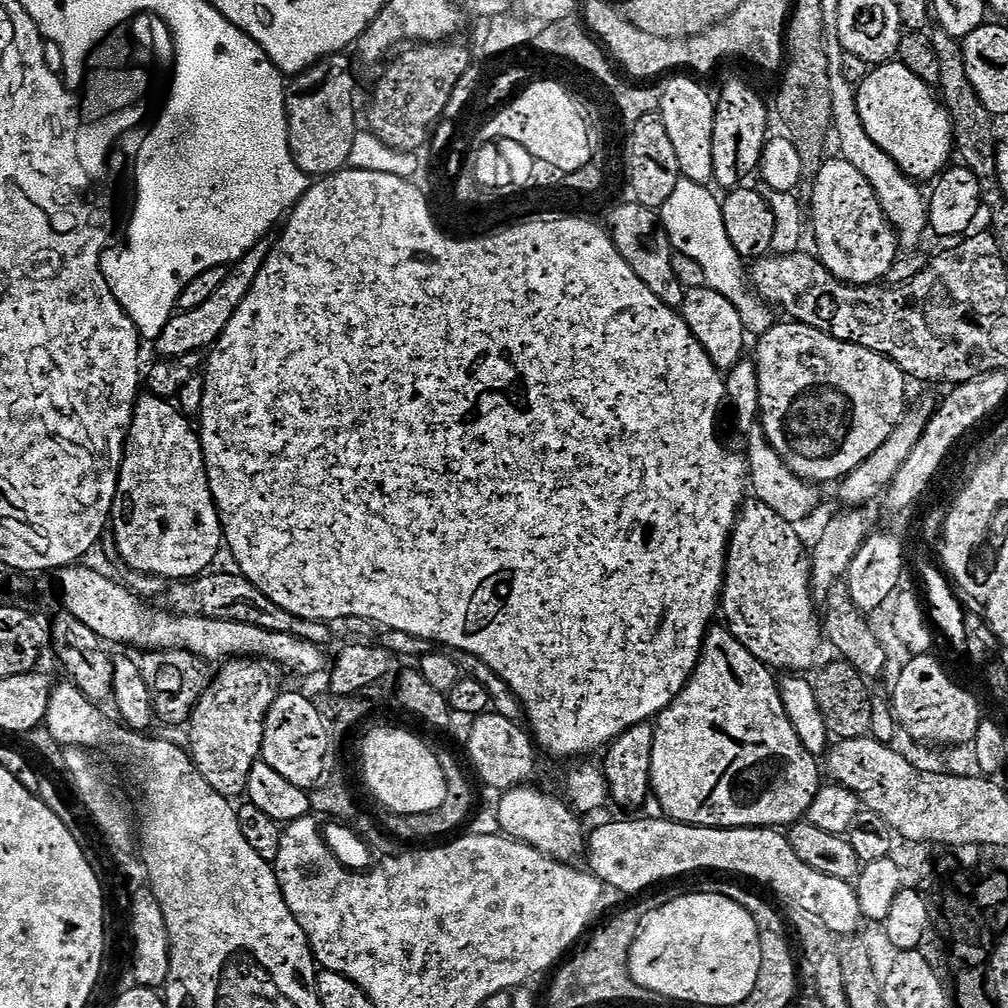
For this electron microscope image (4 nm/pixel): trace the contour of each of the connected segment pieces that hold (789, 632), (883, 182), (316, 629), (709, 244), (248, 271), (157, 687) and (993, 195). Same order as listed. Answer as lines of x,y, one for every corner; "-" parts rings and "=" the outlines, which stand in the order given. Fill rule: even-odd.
753,499
741,507
740,515
736,518
728,546
728,563
724,566
723,623
732,637
742,642
750,654
754,654
754,658
773,670
781,668
784,674
804,674
807,668
815,669
820,642
822,644
822,620
818,615
818,605
811,596
812,562
796,532
799,532
797,525
786,522
786,518
770,510
770,506
=
832,56
832,62
827,62
827,77
831,84
831,108
833,131
838,136
841,159
850,162
856,170
861,171
862,176
870,182
875,196
879,198
883,213
896,231
897,243
906,252
917,251
924,232
928,230
928,214
926,198
922,196
915,181
909,179
900,167
894,162
881,147
866,134
862,126
861,115
858,114
855,89
844,76
844,67
847,65
846,56
=
209,571
202,576
193,576
191,580
178,580
167,585
162,600
165,600
167,611
178,616
197,616
222,622
242,622
246,626
258,626
258,630
270,630
274,634
288,634
311,644
327,645
332,632
323,620
307,620
301,616
290,614
290,610
282,610
258,586
254,586
242,575
232,572
=
681,177
673,193
658,210
658,215
673,249
690,256
701,265
706,286
724,296
736,308
749,337
759,338
772,329
776,317
771,313
771,307
751,288
745,263
726,234
723,205
710,190
703,184
=
261,242
254,245
242,259
229,267
222,286
219,286
218,290
215,290
214,294
202,303
202,306
188,311
180,310
171,316
166,322
165,329
154,341
154,348
160,351
159,355
163,359
169,360
170,358
182,358
186,354
195,352
203,353
205,350
211,349
216,339
222,334
222,330
226,330
230,318
234,318
238,306
242,306
242,298
246,298
246,294
250,294
250,286
254,286
254,278
258,278
258,270
262,270
262,266
271,252
271,243
=
158,650
157,652
141,651
138,656
138,670
142,670
142,678
146,678
146,686
152,691
154,714
162,725
169,724
176,728
187,725
192,719
192,712
202,694
208,689
214,672
209,661
198,658
186,650
=
936,26
929,33
931,41
934,43
934,54
937,55
938,74
937,80
938,94
944,108
948,112
948,116
952,122
953,145
957,154
962,158
963,167
970,169
978,181
979,196
981,205
986,208
992,204
992,208
1000,208
1000,199
1005,196
1002,187
998,184
998,175
995,174
995,152
998,145
996,138
996,128
994,125
994,117
983,106
981,99
978,98
977,92
974,90
973,84
969,80
969,75
966,74
965,56
963,45
957,37
946,34
943,28

